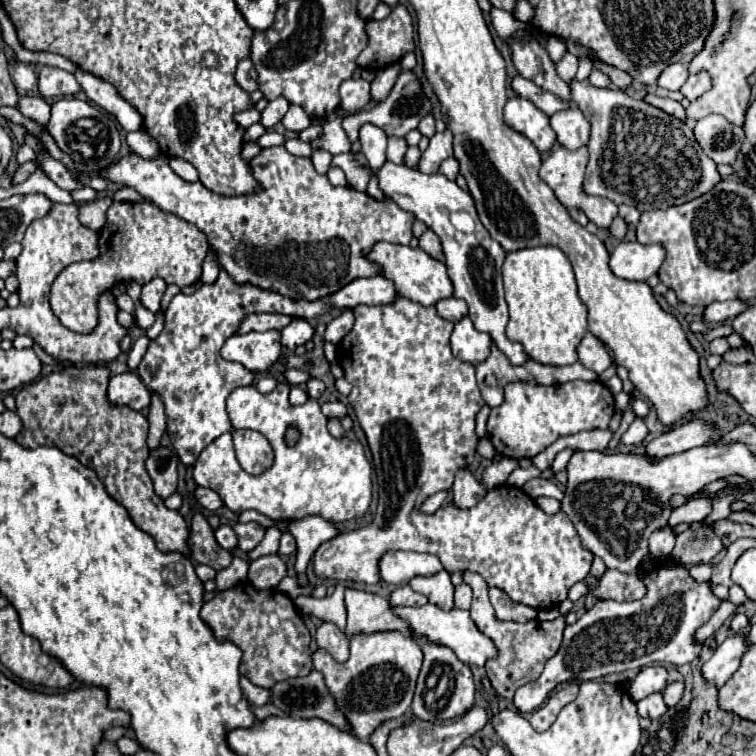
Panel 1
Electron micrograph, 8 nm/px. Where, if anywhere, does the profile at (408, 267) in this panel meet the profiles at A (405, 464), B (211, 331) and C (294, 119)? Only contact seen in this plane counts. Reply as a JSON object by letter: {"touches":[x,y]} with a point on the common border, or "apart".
{"A":{"touches":[415,301]},"B":{"touches":[391,281]},"C":"apart"}

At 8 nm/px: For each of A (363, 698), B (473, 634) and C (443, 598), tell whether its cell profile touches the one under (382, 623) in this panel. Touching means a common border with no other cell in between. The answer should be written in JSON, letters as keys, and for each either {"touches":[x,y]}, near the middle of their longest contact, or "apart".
{"A":{"touches":[383,630]},"B":{"touches":[401,619]},"C":"apart"}

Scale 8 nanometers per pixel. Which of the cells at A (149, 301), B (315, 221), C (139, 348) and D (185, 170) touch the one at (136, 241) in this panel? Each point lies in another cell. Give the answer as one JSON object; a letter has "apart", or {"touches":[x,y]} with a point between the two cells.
{"A":{"touches":[156,277]},"B":{"touches":[181,219]},"C":"apart","D":"apart"}

